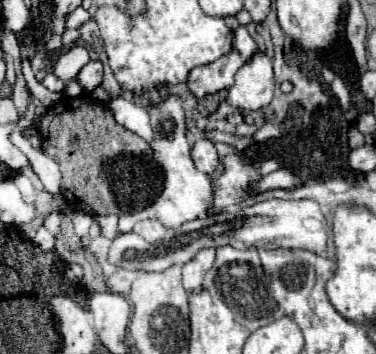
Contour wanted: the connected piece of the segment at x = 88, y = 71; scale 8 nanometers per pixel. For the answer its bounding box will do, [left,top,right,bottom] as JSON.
[76,60,102,92]

